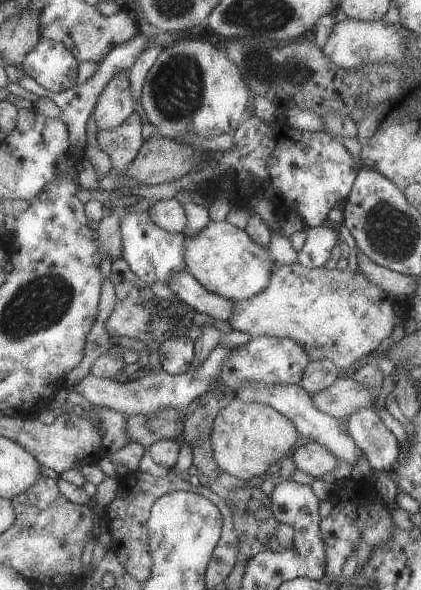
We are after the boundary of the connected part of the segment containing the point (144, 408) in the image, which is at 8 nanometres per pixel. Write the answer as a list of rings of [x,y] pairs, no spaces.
[[[217,343],[217,346],[209,352],[209,356],[205,358],[205,362],[191,374],[187,374],[187,371],[178,375],[170,375],[163,370],[161,372],[150,371],[146,376],[123,383],[109,378],[95,378],[95,376],[87,374],[69,390],[81,394],[93,407],[107,407],[123,413],[126,417],[136,414],[154,415],[159,410],[165,409],[182,411],[194,398],[209,390],[213,380],[217,380],[217,374],[221,372],[221,366],[231,350],[232,348],[229,346]]]

